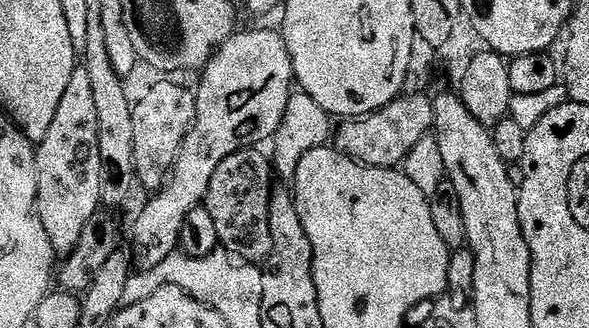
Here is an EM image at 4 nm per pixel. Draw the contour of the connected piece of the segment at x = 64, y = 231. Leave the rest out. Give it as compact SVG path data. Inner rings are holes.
M78 68L74 76L70 76L70 85L58 103L58 116L54 116L46 140L42 140L35 151L38 192L34 214L40 217L38 224L46 228L46 236L50 236L50 244L57 256L67 256L78 244L83 229L97 217L96 209L102 206L97 106L85 68Z

